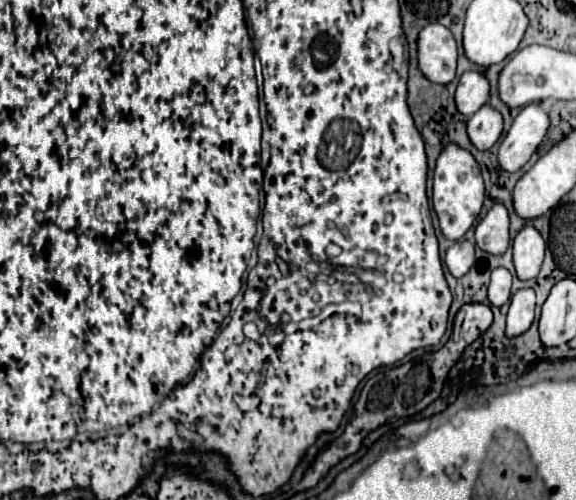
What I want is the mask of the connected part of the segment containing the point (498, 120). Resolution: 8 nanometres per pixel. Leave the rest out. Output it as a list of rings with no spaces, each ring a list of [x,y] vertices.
[[[485,105],[481,107],[475,115],[469,117],[469,123],[467,123],[467,133],[469,133],[469,139],[471,143],[481,149],[481,151],[487,151],[491,149],[497,139],[501,137],[503,133],[503,117],[497,109]]]

